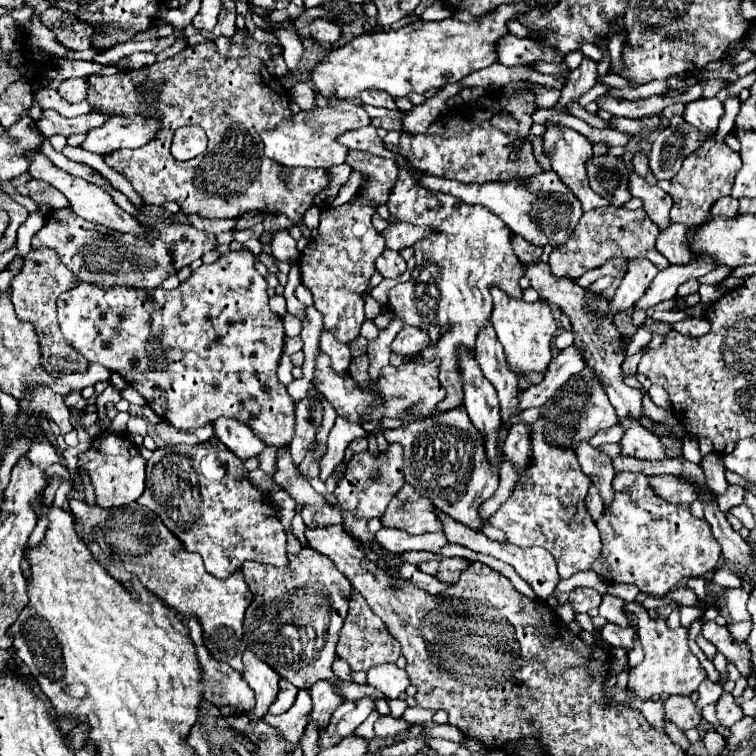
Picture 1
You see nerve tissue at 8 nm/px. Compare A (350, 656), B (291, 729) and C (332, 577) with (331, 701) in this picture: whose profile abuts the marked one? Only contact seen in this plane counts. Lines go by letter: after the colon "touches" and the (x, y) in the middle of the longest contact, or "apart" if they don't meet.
A: apart
B: touches (311, 704)
C: touches (330, 683)

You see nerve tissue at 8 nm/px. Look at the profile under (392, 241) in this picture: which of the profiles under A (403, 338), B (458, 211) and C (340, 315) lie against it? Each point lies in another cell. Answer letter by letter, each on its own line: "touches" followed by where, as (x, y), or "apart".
A: apart
B: touches (418, 225)
C: touches (384, 239)

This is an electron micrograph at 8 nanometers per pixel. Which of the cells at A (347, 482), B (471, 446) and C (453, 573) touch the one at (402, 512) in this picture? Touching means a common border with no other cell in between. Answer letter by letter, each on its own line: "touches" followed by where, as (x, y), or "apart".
A: touches (391, 499)
B: touches (420, 494)
C: apart

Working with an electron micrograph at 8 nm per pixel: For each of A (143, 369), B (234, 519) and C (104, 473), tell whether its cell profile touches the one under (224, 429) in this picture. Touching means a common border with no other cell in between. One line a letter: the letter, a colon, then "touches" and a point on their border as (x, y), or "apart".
A: touches (244, 425)
B: touches (229, 449)
C: apart

